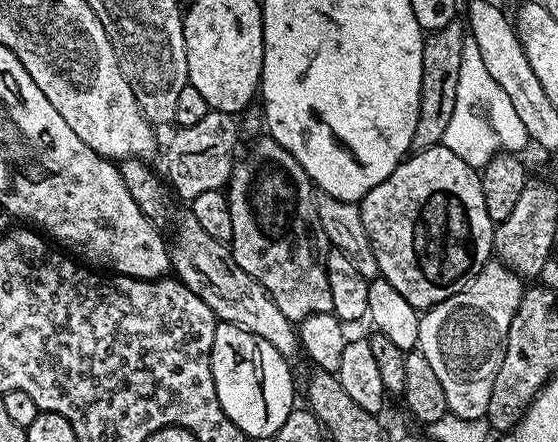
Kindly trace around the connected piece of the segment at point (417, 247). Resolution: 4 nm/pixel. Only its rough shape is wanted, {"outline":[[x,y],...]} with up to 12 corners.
{"outline":[[443,145],[358,203],[417,309],[493,258],[481,172]]}

